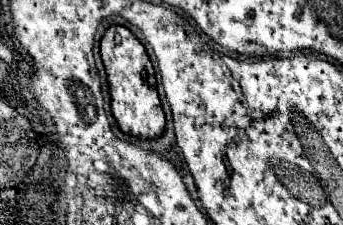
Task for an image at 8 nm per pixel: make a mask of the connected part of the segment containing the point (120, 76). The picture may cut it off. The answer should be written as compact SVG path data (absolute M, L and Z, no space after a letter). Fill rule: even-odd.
M109 26L101 38L101 58L107 70L107 82L111 92L111 112L125 134L137 138L159 136L165 128L165 114L157 96L157 90L143 80L145 68L149 68L149 56L145 46L125 26Z

